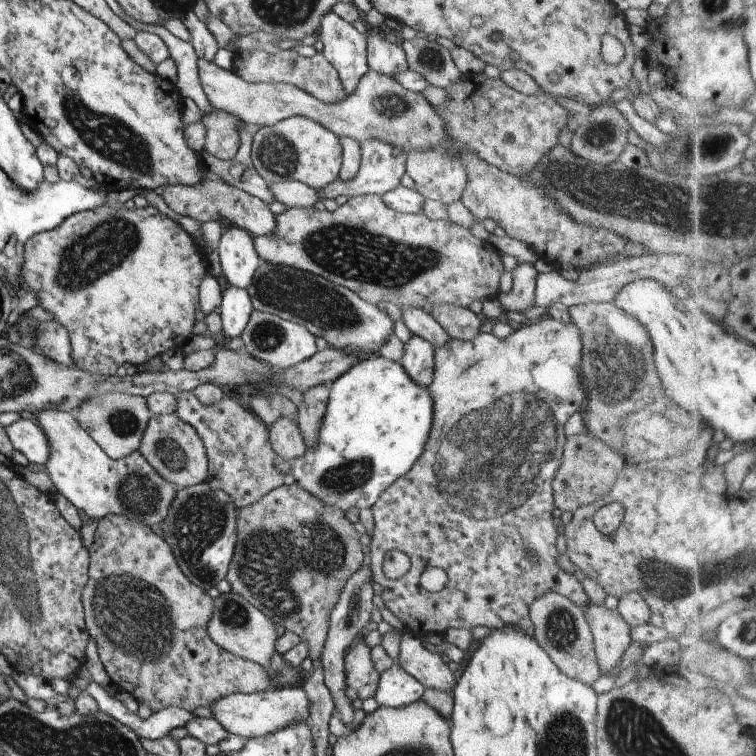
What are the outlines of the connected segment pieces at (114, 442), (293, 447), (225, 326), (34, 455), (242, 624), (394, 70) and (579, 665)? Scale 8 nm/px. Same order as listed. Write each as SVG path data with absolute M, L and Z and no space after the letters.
M109 393L89 397L74 410L73 415L91 440L96 442L111 460L115 460L138 450L143 431L152 413L147 408L144 398L127 393Z
M279 417L271 427L267 427L267 430L272 449L287 464L291 464L296 457L307 450L297 422L294 423L288 418Z
M227 284L219 303L219 318L222 326L221 337L230 340L240 336L253 310L246 289Z
M20 418L4 427L12 447L21 452L28 462L45 464L49 447L47 439L35 421Z
M221 593L212 600L212 615L206 631L211 640L236 657L267 667L276 653L277 634L273 623L247 600L235 593Z
M374 30L366 34L366 61L369 69L390 77L408 69L400 45L385 40Z
M547 591L530 602L528 615L532 622L531 635L553 664L570 679L590 687L601 674L594 655L592 634L581 607L559 593Z

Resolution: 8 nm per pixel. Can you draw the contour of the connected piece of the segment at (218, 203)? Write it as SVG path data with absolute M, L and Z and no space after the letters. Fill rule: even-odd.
M219 177L202 178L202 181L196 182L194 185L167 185L161 194L163 202L174 210L177 214L188 216L198 223L206 223L209 221L216 221L217 218L221 220L229 220L231 224L242 228L248 232L252 237L255 235L268 235L274 229L274 214L269 211L267 203L259 200L257 197L247 194L244 190L235 188L222 181Z

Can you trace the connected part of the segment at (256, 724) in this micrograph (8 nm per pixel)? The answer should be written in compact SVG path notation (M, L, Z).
M285 685L267 688L251 694L233 693L215 700L209 707L214 718L229 734L262 737L300 721L305 722L309 714L310 700L302 686Z

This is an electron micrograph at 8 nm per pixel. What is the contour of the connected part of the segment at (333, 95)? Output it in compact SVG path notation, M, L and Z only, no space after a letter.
M261 49L250 51L235 50L232 53L232 70L248 83L289 83L318 98L323 103L332 103L345 96L335 67L322 55L301 56L295 51L276 51L268 53Z

